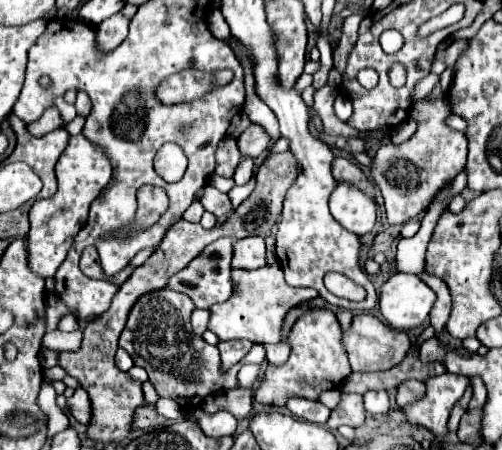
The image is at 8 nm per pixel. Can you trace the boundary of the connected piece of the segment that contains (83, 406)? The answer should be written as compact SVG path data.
M78 387L76 393L74 393L66 403L68 403L70 413L72 413L82 425L86 425L86 423L90 421L90 399L88 399L88 395L86 395L86 391L84 391L82 387Z

